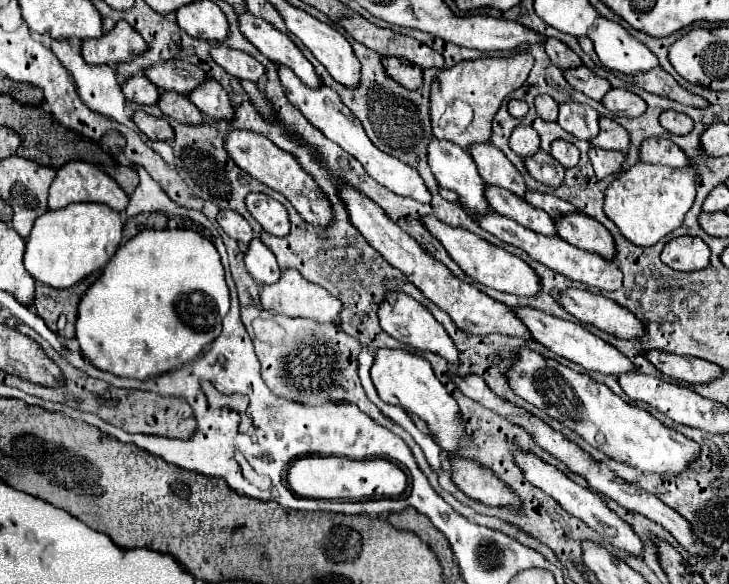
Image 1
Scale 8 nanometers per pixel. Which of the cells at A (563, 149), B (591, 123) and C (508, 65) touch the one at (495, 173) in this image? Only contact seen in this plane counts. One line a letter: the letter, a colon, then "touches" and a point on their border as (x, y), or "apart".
A: apart
B: apart
C: touches (477, 143)

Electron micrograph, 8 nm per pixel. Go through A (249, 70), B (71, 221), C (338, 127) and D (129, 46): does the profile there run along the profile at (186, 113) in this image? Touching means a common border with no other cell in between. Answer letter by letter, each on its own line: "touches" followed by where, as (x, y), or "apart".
A: apart
B: apart
C: apart
D: apart

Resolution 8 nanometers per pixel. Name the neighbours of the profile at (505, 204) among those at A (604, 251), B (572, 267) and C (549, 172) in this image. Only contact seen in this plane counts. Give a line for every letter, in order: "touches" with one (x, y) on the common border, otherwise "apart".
A: touches (556, 228)
B: touches (522, 224)
C: apart

